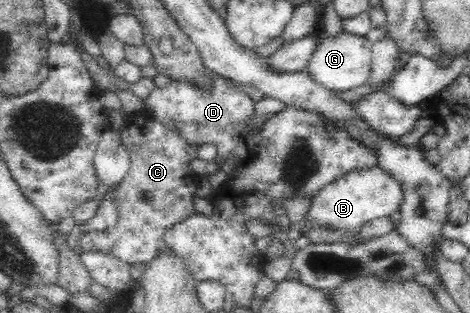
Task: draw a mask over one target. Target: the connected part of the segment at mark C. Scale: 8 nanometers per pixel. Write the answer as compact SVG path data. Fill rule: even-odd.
M148 111L129 114L119 135L129 152L130 166L113 190L118 224L105 231L81 234L78 246L84 252L97 250L111 254L128 264L148 264L154 256L171 250L163 239L165 230L196 212L192 198L203 175L194 171L190 162L197 157L199 146L188 144L180 134L166 128Z

